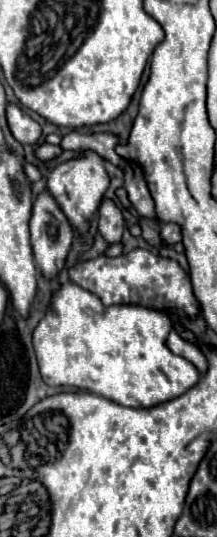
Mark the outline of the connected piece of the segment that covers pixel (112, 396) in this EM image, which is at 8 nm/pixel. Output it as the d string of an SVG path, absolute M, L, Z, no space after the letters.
M66 282L52 294L52 300L44 318L34 328L32 342L34 342L42 380L48 386L74 386L74 388L100 394L122 406L150 408L160 402L178 398L180 394L190 390L200 378L198 370L188 360L174 356L164 344L170 330L172 330L172 322L164 312L144 308L144 306L106 308L100 302L100 298L94 296L92 292L80 288L74 282Z

